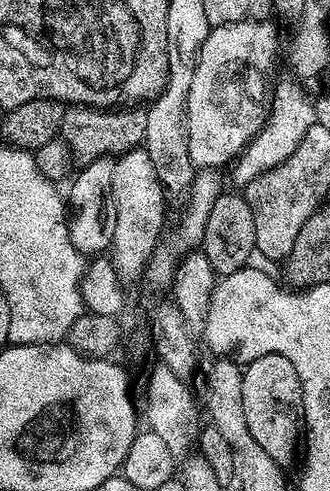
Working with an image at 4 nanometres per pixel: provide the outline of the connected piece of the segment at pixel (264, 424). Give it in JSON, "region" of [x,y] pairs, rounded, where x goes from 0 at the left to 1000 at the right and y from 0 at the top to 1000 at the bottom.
{"region":[[[842,721],[785,725],[739,747],[736,855],[748,855],[748,874],[758,876],[761,888],[773,888],[773,896],[797,910],[797,921],[809,921],[809,929],[821,929],[821,937],[873,945],[885,937],[900,908],[906,916],[906,886],[918,876],[915,823],[918,807],[912,804],[906,766],[894,758],[894,741],[882,741],[882,733],[870,733],[870,725]]]}

